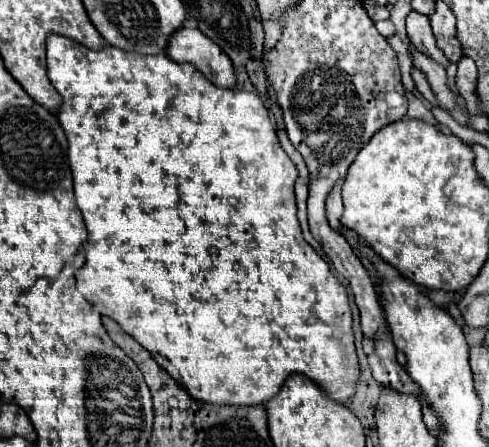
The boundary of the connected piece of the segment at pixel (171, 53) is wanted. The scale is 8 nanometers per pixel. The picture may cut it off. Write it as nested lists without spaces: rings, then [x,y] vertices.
[[[182,27],[176,31],[168,43],[166,53],[176,63],[194,65],[216,87],[234,89],[236,85],[236,71],[230,63],[230,57],[198,29]]]

